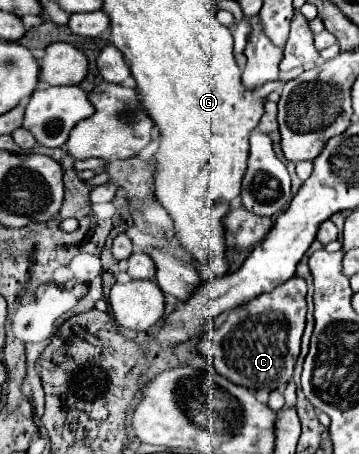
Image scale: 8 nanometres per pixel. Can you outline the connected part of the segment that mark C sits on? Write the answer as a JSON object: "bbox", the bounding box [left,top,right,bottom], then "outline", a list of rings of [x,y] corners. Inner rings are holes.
{"bbox":[200,276,306,392],"outline":[[[292,276],[272,292],[260,294],[244,306],[234,308],[226,322],[204,334],[200,352],[208,356],[210,366],[230,382],[244,388],[266,388],[284,392],[292,380],[294,364],[300,354],[300,340],[306,318],[306,280]]]}

